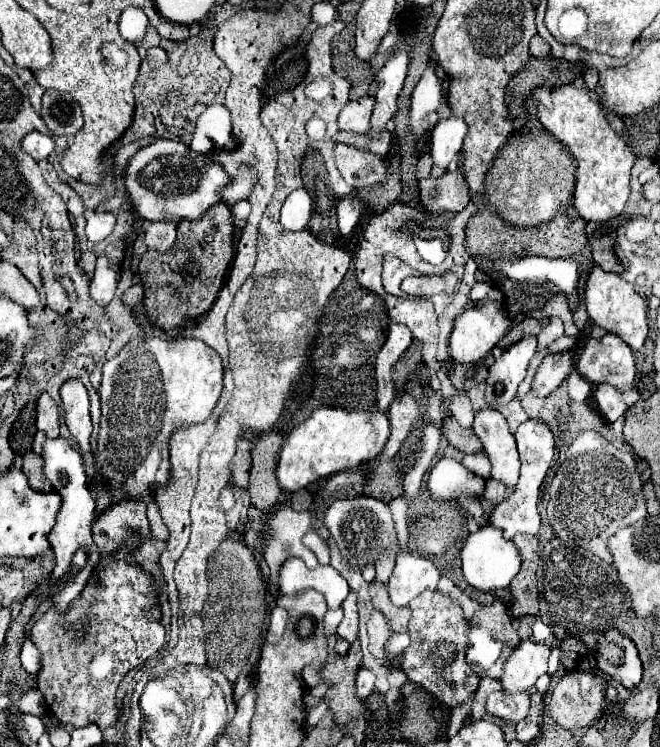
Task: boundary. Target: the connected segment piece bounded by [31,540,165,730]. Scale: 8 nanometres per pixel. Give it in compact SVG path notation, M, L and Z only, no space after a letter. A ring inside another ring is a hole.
M129 540L111 564L99 560L85 590L69 606L69 610L65 614L59 614L57 610L49 608L49 612L45 612L31 630L31 640L41 650L41 670L37 674L37 688L43 694L47 708L59 718L59 722L71 724L73 728L97 724L101 730L105 730L113 726L117 722L119 712L115 706L115 692L119 682L131 668L141 666L147 658L161 650L165 642L161 610L153 596L151 580L139 566L135 568L125 560L127 552L131 552L135 546L139 546L139 540Z

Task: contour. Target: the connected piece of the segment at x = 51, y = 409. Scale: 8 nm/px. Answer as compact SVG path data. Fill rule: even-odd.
M43 392L37 400L37 420L35 420L37 430L45 432L47 438L57 438L59 436L59 412L57 412L57 404L53 402L53 398Z

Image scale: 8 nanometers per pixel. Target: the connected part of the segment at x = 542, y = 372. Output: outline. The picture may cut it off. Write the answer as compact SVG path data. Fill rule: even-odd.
M565 352L559 354L549 354L543 358L539 364L535 378L533 378L533 392L537 396L549 396L555 388L561 386L561 382L575 370L573 360L575 356L565 356Z

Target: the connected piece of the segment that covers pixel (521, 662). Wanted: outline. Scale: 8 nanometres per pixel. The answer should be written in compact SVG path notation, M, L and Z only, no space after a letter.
M531 640L521 642L505 662L505 672L501 678L503 690L511 694L529 692L535 686L535 680L547 674L549 654L551 648L547 644Z

